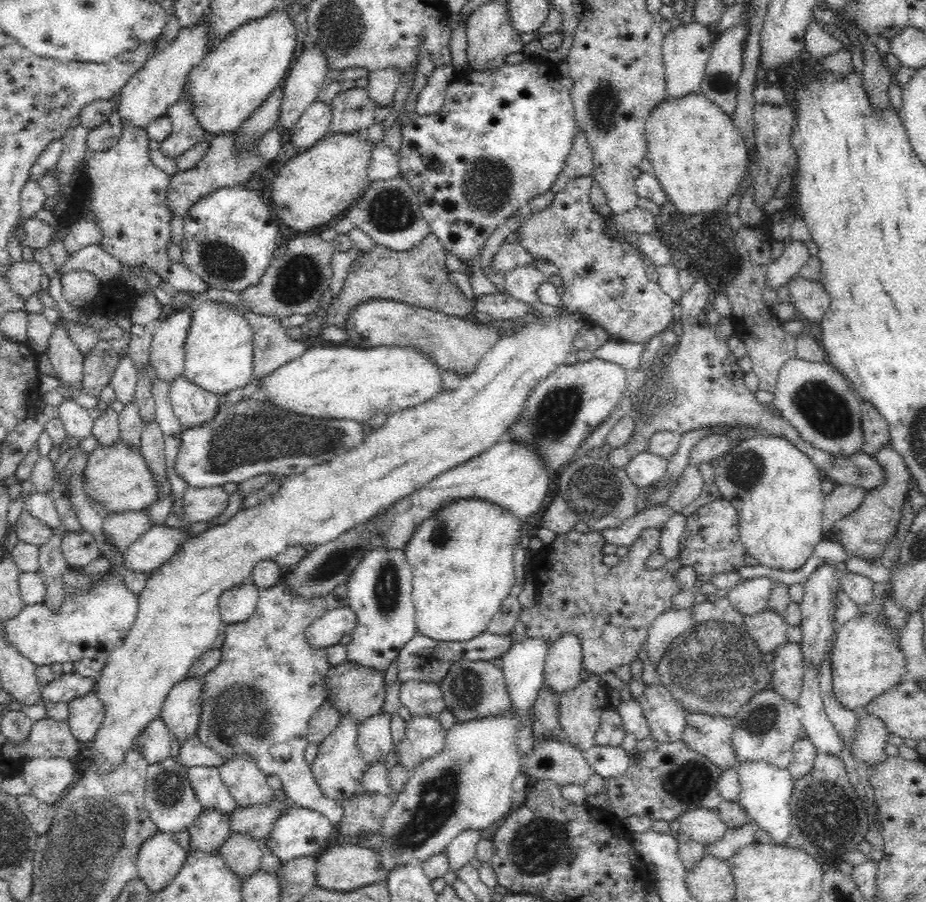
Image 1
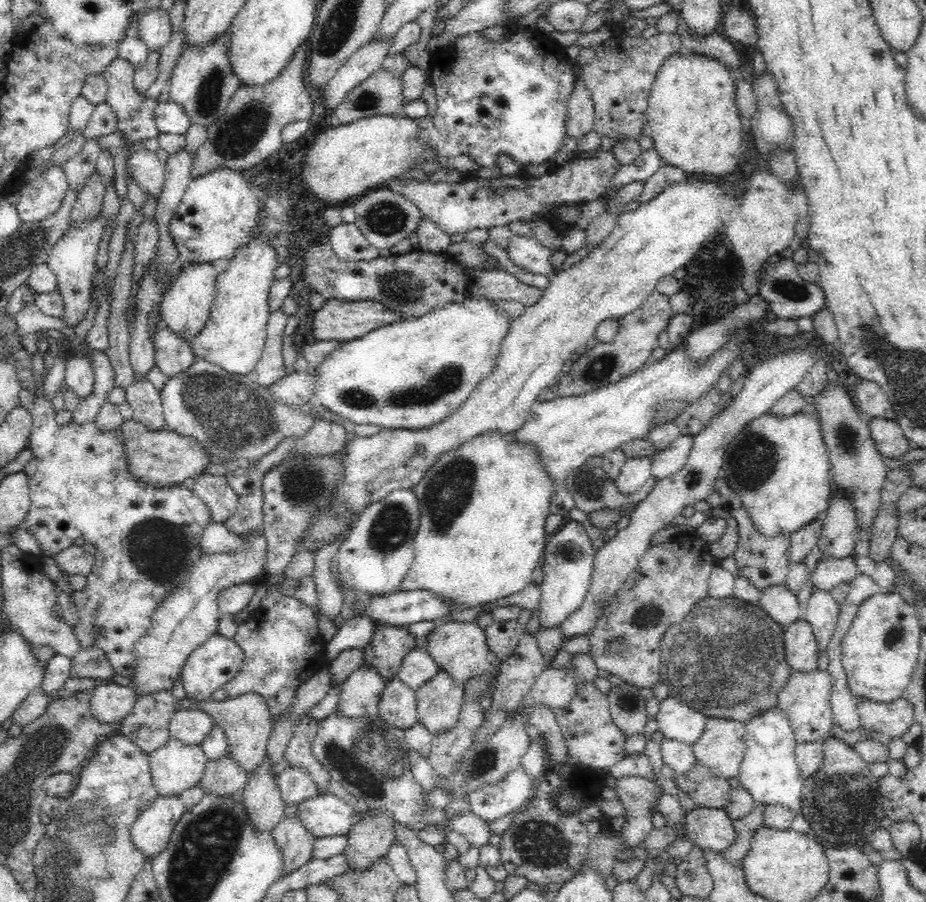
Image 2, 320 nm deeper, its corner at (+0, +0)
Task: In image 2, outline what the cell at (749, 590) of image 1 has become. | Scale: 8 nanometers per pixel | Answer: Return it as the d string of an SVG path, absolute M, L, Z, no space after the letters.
M721 475L715 483L713 491L722 498L721 508L732 516L738 523L738 542L733 556L737 562L737 574L745 576L760 591L775 585L784 585L789 571L787 552L790 535L764 536L758 533L756 526L750 518L750 514L743 508L740 497L730 489L728 481Z

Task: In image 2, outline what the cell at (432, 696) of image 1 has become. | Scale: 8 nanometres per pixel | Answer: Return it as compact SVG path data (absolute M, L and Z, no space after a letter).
M415 646L402 658L402 664L394 676L412 690L418 690L426 680L430 680L439 669L438 663L425 647Z

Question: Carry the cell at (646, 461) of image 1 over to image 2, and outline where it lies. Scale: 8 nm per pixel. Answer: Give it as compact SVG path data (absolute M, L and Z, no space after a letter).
M680 434L665 450L660 451L652 462L652 475L664 479L678 474L686 466L690 451L694 448L694 434Z

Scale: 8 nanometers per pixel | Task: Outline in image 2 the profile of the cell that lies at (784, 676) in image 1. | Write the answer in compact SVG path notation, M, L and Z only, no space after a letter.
M805 618L792 622L792 624L788 624L784 628L783 639L785 657L787 663L793 670L803 670L804 672L812 672L812 670L816 670L820 653L820 642L814 636L813 628Z

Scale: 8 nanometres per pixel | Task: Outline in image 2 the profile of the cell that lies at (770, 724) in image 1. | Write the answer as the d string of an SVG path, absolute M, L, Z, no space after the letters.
M816 668L812 672L793 670L788 682L778 693L777 707L787 714L798 743L822 741L835 727L831 709L832 685L830 673L826 669Z

